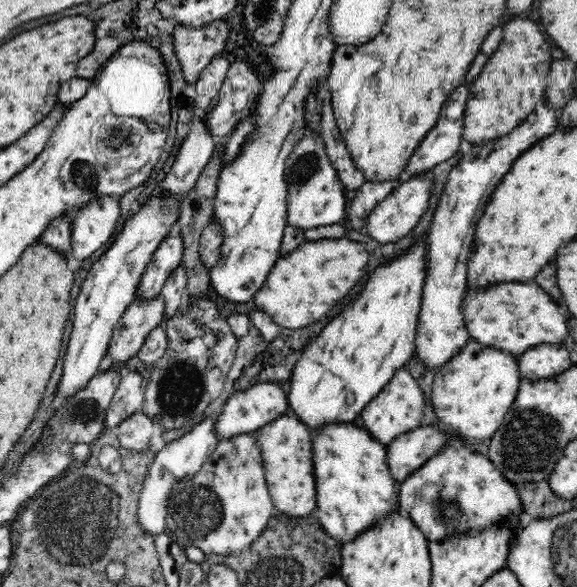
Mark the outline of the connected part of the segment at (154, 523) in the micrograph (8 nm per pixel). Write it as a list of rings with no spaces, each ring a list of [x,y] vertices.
[[[213,415],[205,417],[201,420],[201,424],[195,424],[189,432],[167,438],[166,445],[156,452],[153,462],[149,465],[143,490],[138,498],[137,510],[139,525],[151,535],[156,536],[166,530],[165,518],[167,518],[168,504],[166,499],[172,492],[173,486],[193,478],[216,449],[219,442],[214,431],[216,418]]]

